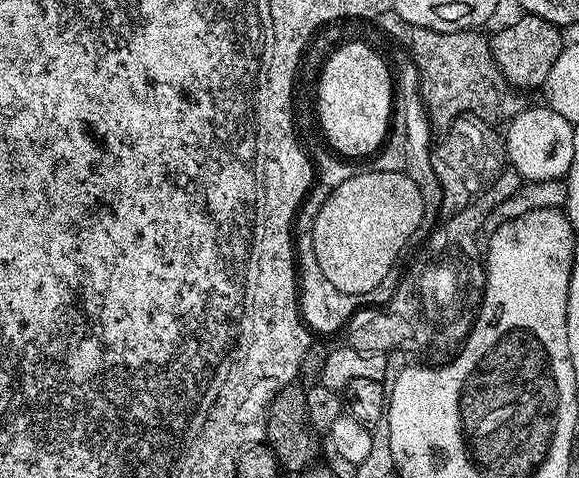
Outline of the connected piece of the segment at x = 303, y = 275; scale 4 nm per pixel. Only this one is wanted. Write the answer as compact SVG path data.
M296 233L293 238L295 256L297 259L297 293L299 296L299 313L303 316L303 321L308 330L319 334L335 334L346 327L347 322L364 308L386 307L391 297L394 296L398 288L400 275L392 272L377 284L377 288L364 294L350 294L349 292L337 292L329 280L321 272L321 267L317 264L317 252L313 252L313 240L310 233Z

